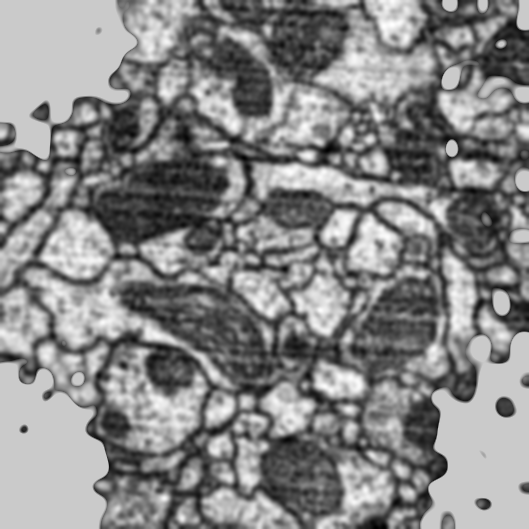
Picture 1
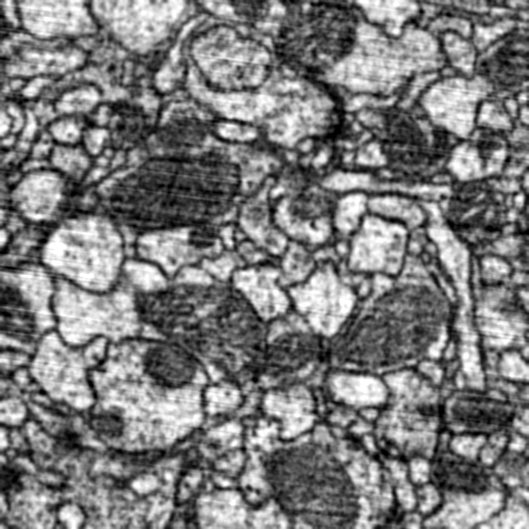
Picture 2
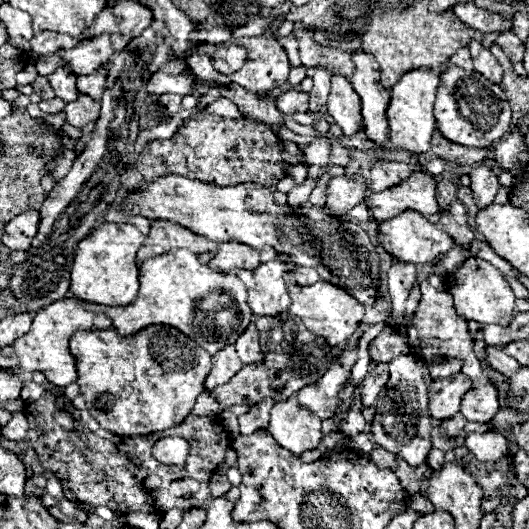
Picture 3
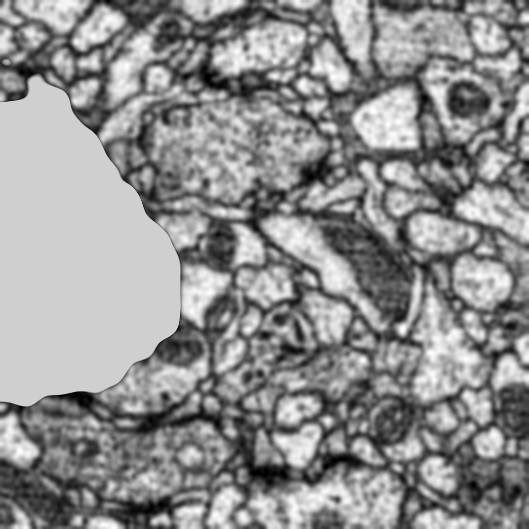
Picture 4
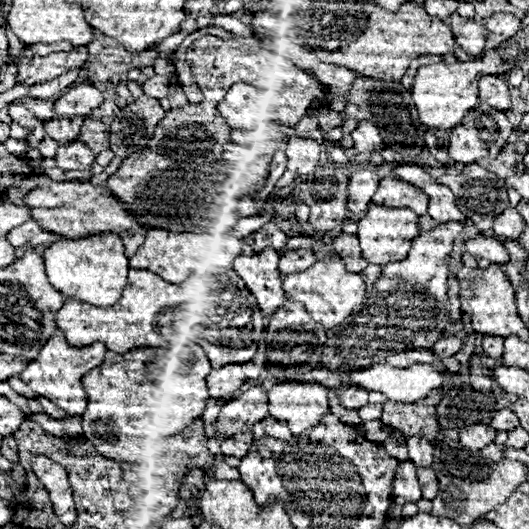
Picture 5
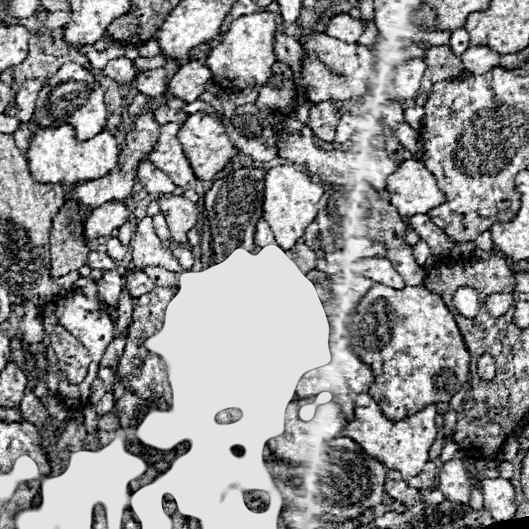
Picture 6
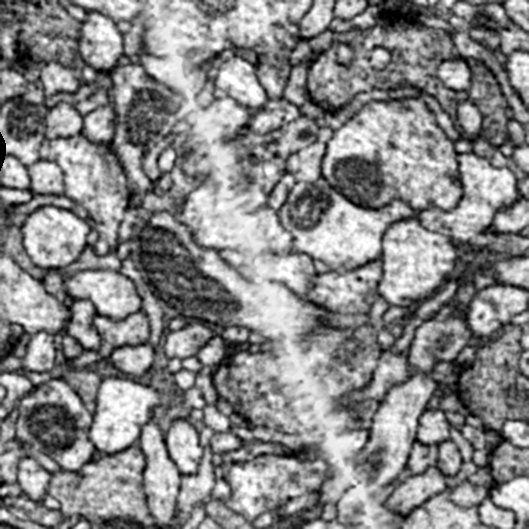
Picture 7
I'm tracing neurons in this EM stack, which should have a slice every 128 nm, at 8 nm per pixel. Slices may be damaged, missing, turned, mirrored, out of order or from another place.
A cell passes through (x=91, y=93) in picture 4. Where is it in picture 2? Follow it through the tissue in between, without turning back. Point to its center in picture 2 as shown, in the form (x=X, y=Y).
(x=72, y=162)

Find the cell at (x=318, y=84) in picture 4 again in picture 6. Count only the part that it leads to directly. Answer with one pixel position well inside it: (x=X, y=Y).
(x=108, y=287)

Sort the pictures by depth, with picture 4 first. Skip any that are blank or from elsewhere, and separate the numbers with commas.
4, 7, 3, 6, 5, 2, 1

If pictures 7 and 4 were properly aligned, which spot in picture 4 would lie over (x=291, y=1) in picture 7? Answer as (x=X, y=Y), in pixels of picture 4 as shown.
(x=250, y=520)

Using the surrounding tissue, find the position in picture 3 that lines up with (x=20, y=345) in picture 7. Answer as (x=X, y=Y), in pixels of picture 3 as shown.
(x=508, y=178)

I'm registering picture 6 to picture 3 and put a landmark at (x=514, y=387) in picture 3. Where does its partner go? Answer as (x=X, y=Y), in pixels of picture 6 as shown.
(x=322, y=0)

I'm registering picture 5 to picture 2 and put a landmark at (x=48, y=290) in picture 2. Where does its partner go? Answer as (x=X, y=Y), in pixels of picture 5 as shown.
(x=46, y=300)

